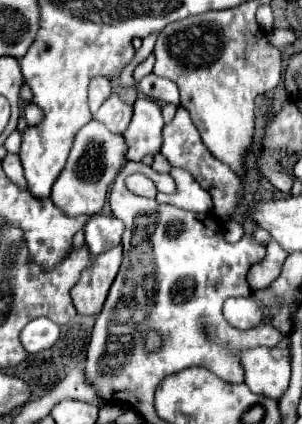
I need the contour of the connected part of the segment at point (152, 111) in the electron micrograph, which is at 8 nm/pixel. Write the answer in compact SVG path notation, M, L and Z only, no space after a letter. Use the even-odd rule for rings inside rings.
M147 97L138 98L133 108L133 120L123 134L129 144L127 160L141 160L147 154L157 154L161 146L161 128L163 118L159 114L159 104Z

